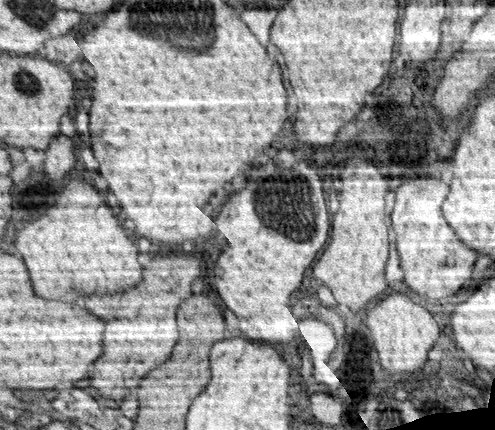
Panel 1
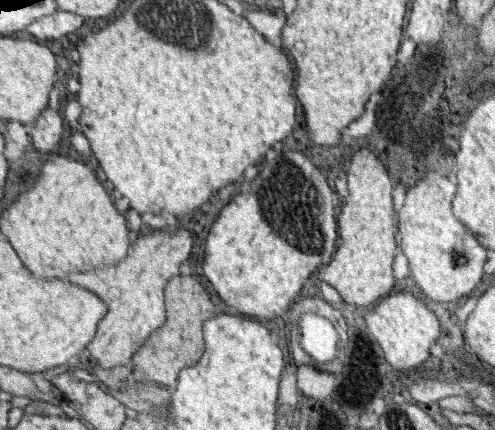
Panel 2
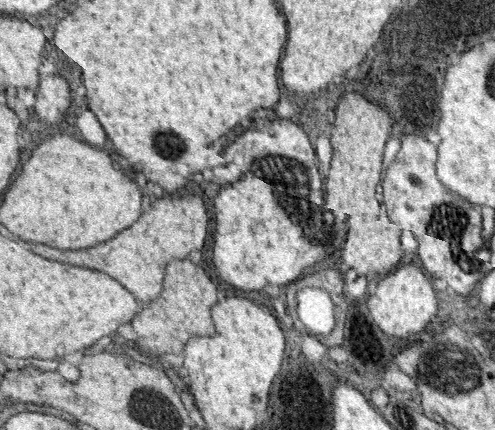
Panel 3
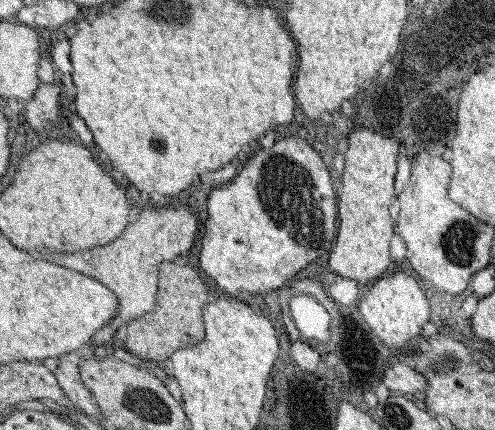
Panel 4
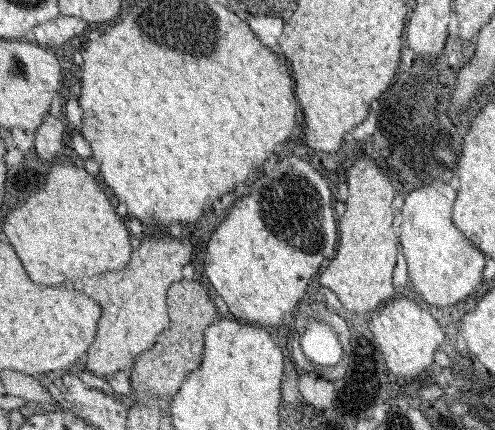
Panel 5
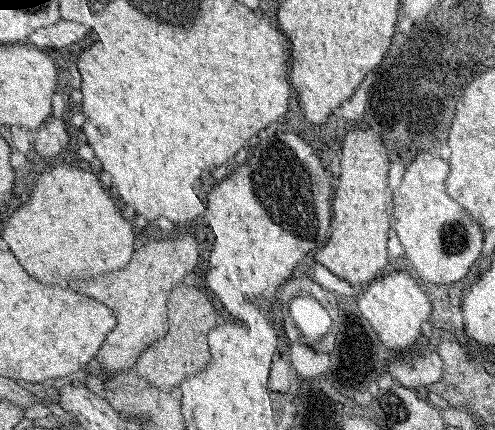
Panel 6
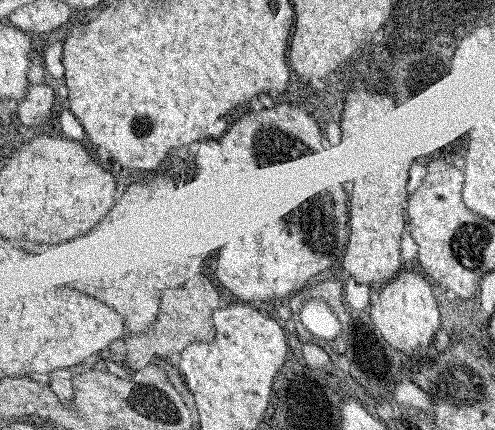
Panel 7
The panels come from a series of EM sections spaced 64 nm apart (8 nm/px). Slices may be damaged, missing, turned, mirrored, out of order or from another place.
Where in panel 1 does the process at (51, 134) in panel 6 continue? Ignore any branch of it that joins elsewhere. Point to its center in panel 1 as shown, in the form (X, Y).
(61, 160)

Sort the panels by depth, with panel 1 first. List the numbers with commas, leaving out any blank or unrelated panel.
1, 5, 2, 6, 4, 7, 3

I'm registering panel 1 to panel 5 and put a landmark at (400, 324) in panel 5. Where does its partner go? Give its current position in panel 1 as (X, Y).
(392, 313)

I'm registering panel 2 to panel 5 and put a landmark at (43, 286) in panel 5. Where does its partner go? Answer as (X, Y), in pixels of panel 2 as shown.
(43, 286)

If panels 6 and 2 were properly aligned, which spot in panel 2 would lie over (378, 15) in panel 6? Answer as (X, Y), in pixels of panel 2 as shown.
(384, 29)

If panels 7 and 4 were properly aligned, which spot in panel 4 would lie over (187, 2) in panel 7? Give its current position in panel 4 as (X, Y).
(200, 12)

